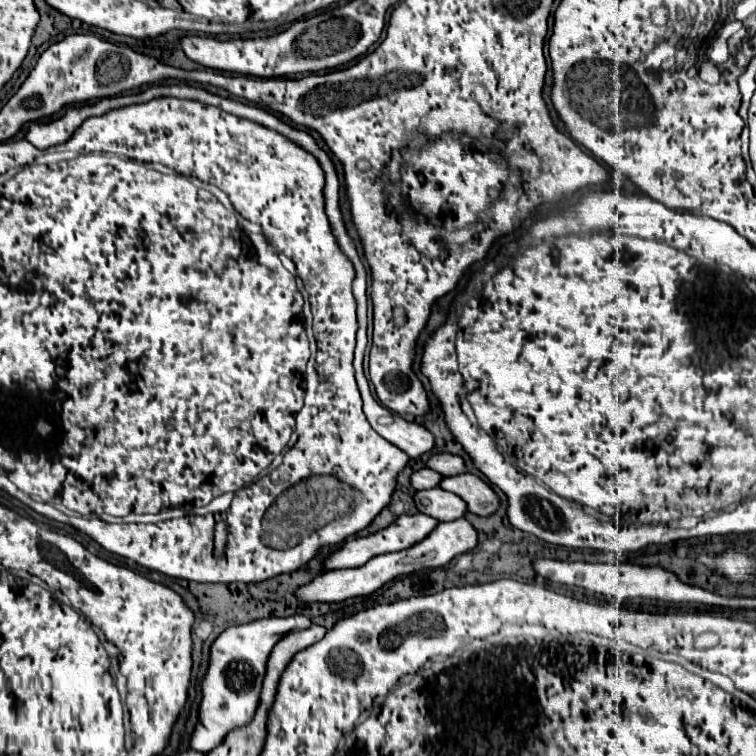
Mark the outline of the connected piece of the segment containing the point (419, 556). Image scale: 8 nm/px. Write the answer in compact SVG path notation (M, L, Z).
M458 518L454 522L438 522L438 526L418 544L414 544L406 550L400 550L400 552L374 556L370 562L366 562L364 566L358 566L358 568L324 572L320 576L312 578L308 584L300 586L294 594L300 602L328 602L328 604L330 602L344 602L348 598L368 596L368 594L376 592L382 584L394 580L396 576L410 574L410 572L416 572L416 570L424 570L424 568L446 566L454 556L470 552L476 546L476 542L478 542L478 534L466 518Z

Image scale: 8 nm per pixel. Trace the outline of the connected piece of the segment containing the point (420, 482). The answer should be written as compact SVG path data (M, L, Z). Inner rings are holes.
M422 468L422 470L418 470L410 476L410 484L412 484L414 490L434 488L434 486L438 486L440 480L442 480L442 476L438 476L438 472L434 472L430 468Z

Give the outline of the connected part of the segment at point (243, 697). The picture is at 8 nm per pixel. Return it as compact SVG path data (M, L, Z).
M294 614L288 618L262 618L240 626L228 626L212 642L208 672L202 678L202 702L198 706L198 720L202 728L194 728L188 744L190 750L210 752L210 748L216 748L222 742L222 736L226 736L230 728L246 724L246 720L254 716L262 676L266 672L266 660L274 644L290 632L310 628L310 624L312 622L302 614Z

